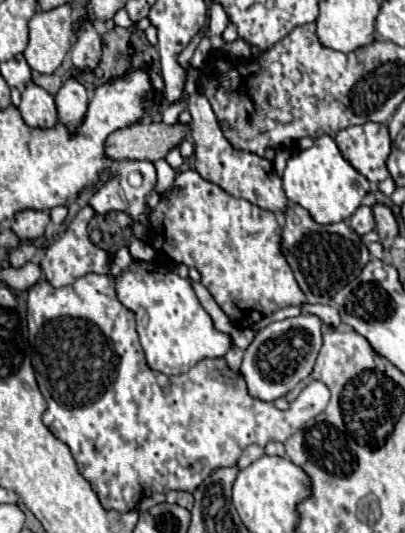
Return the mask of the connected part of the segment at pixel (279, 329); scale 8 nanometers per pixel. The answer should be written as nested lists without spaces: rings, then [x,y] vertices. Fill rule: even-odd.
[[[299,314],[281,322],[271,322],[259,328],[253,342],[245,348],[241,374],[255,398],[273,402],[285,396],[301,378],[307,378],[313,370],[315,358],[321,348],[321,320],[315,314]]]

